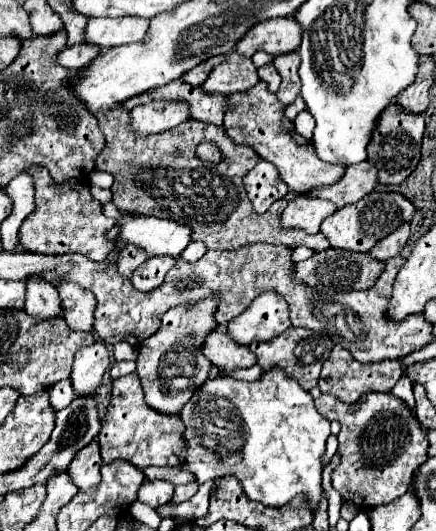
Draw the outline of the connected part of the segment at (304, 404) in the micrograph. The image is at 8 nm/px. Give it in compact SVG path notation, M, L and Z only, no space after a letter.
M280 368L264 372L256 382L244 382L234 378L214 378L192 396L188 404L180 410L184 420L184 438L188 440L186 464L192 474L202 482L236 476L250 500L262 502L270 508L284 508L294 498L304 498L308 510L316 512L322 500L322 470L326 438L330 436L330 422L316 412L310 392L302 390L294 378L284 376Z

